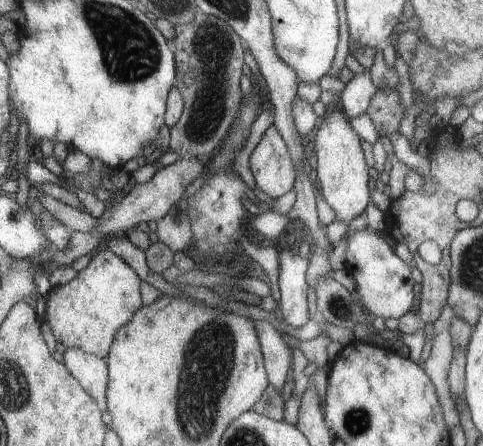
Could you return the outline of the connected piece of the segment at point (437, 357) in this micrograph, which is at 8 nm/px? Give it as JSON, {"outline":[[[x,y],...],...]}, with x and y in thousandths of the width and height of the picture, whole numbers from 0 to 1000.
{"outline":[[[932,733],[901,749],[896,762],[886,805],[874,816],[886,841],[892,841],[894,857],[903,861],[903,874],[909,877],[911,901],[917,904],[928,955],[940,960],[954,951],[954,942],[942,901],[936,897],[936,877],[928,870],[928,839],[942,803],[942,776]]]}

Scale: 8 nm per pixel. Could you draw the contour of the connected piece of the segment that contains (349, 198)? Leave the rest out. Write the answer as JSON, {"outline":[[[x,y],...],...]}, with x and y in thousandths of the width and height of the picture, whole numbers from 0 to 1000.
{"outline":[[[679,251],[663,267],[663,278],[652,309],[654,363],[658,365],[656,395],[667,439],[696,475],[696,491],[723,500],[747,482],[766,457],[762,448],[762,368],[758,350],[745,327],[741,300],[716,274],[704,251]]]}

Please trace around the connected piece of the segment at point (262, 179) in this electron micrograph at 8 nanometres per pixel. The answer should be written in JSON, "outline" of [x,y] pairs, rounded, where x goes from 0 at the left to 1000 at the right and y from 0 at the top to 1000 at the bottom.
{"outline":[[[555,278],[518,357],[532,419],[571,446],[609,424],[615,374],[578,285]]]}

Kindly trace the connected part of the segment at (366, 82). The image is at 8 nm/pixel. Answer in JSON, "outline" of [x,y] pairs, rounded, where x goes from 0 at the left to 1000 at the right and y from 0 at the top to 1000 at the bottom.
{"outline":[[[758,152],[749,164],[737,164],[714,188],[712,202],[704,209],[704,233],[718,249],[720,265],[737,265],[760,251],[770,215],[783,211],[783,197],[770,188],[766,157]]]}

